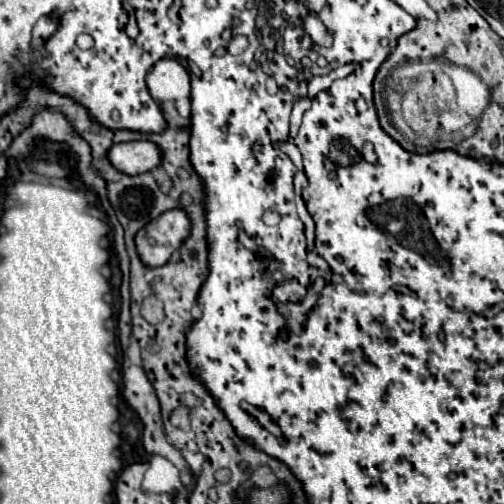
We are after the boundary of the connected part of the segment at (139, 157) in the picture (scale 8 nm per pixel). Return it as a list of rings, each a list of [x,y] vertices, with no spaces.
[[[150,141],[118,143],[108,149],[108,161],[126,175],[140,175],[158,167],[158,147]]]

